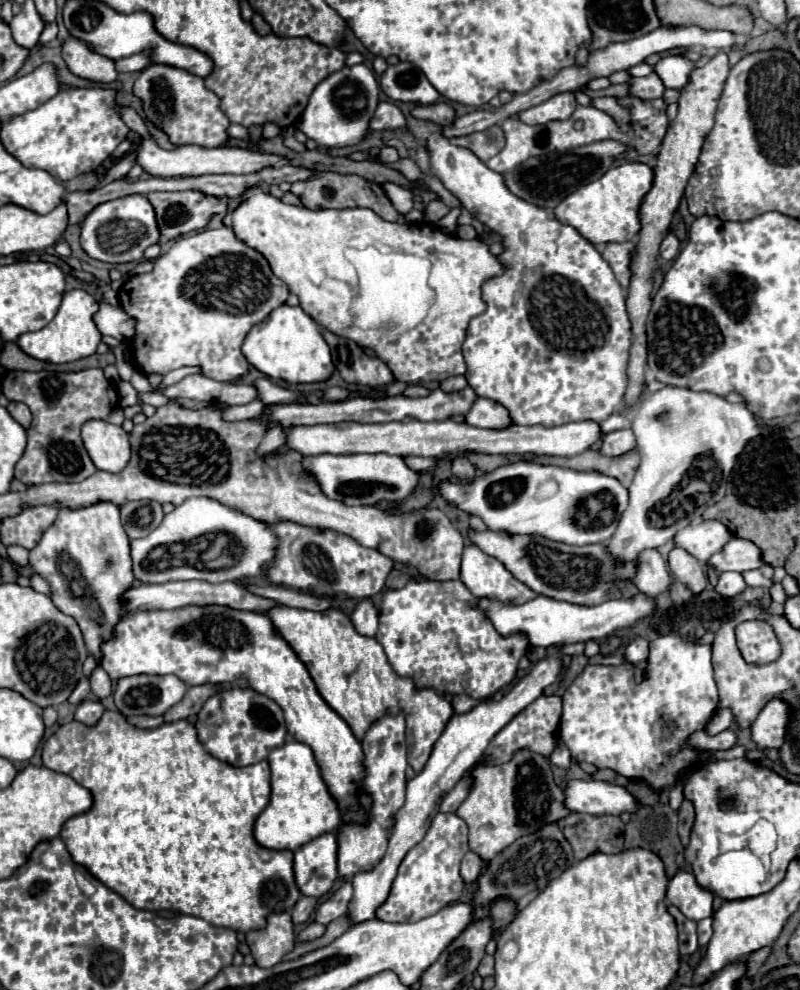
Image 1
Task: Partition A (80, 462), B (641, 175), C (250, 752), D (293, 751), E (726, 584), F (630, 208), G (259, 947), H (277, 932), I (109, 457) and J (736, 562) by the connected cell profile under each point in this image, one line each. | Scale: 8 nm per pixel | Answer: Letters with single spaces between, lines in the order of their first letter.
A
B F
C
D
E
G H
I
J

